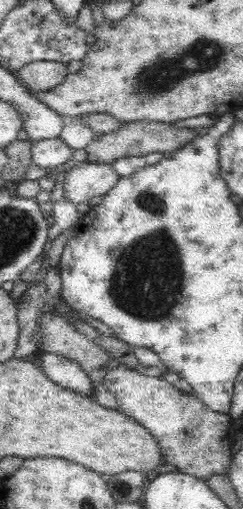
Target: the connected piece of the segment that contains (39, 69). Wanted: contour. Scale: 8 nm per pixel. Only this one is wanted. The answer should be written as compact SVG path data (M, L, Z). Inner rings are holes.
M34 61L19 69L22 80L34 91L49 91L67 77L68 65L56 61Z

